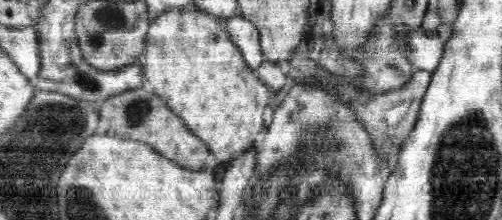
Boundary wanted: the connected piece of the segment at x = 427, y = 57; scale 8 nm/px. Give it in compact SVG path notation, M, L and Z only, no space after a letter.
M397 23L394 26L394 38L398 48L403 50L403 57L415 70L429 73L437 70L446 42L441 41L436 34L429 35L419 27L407 29L405 25Z

